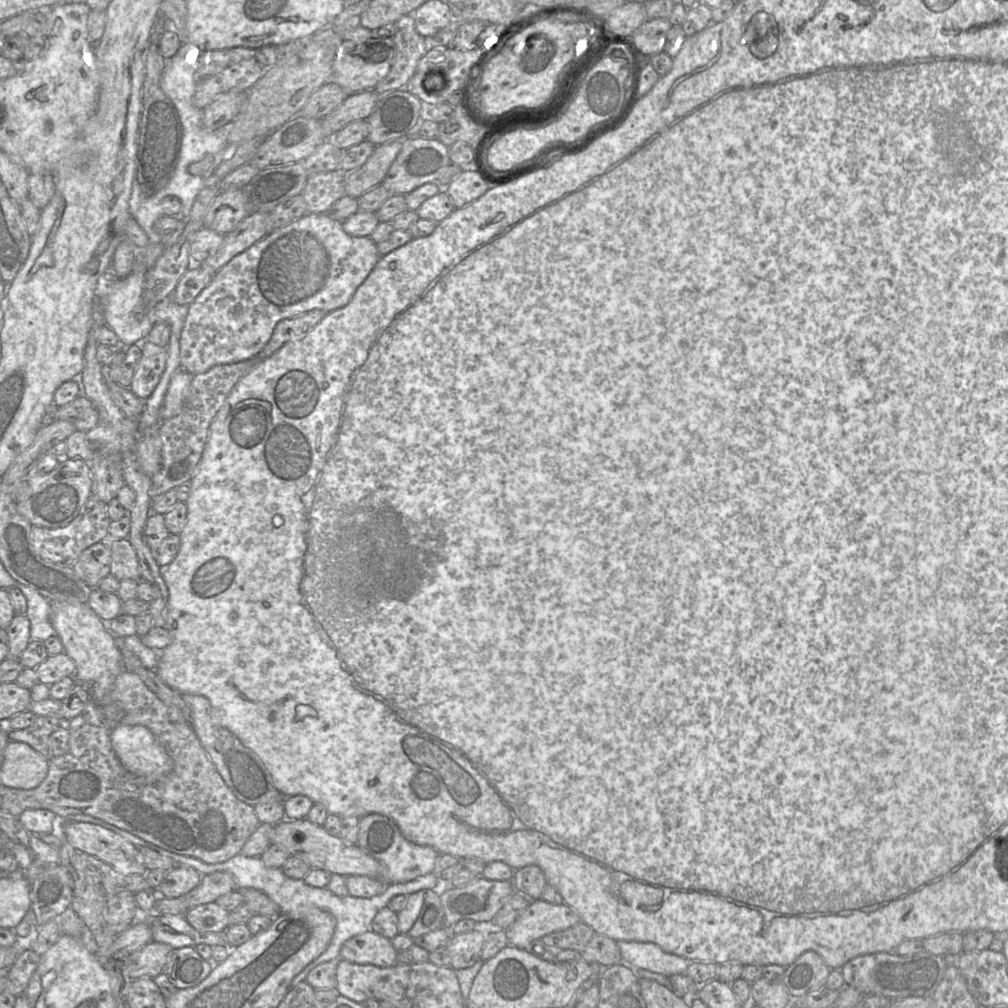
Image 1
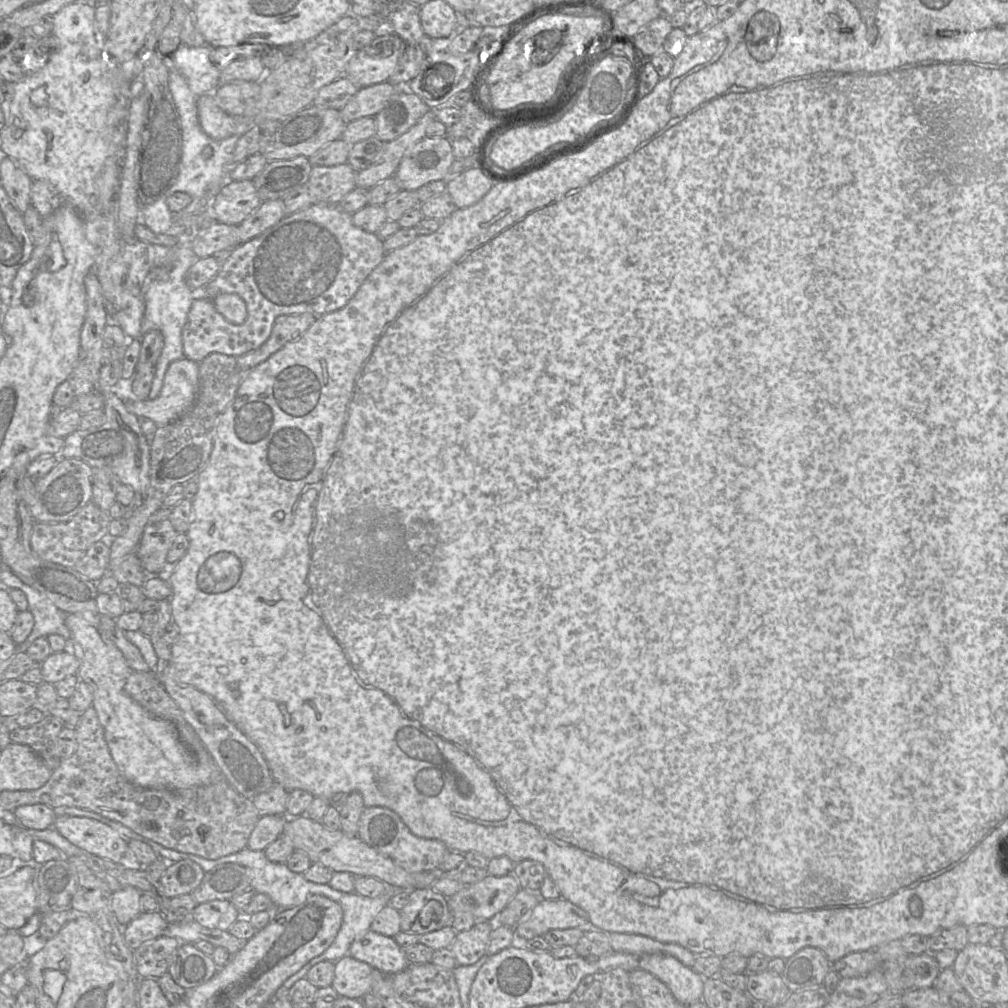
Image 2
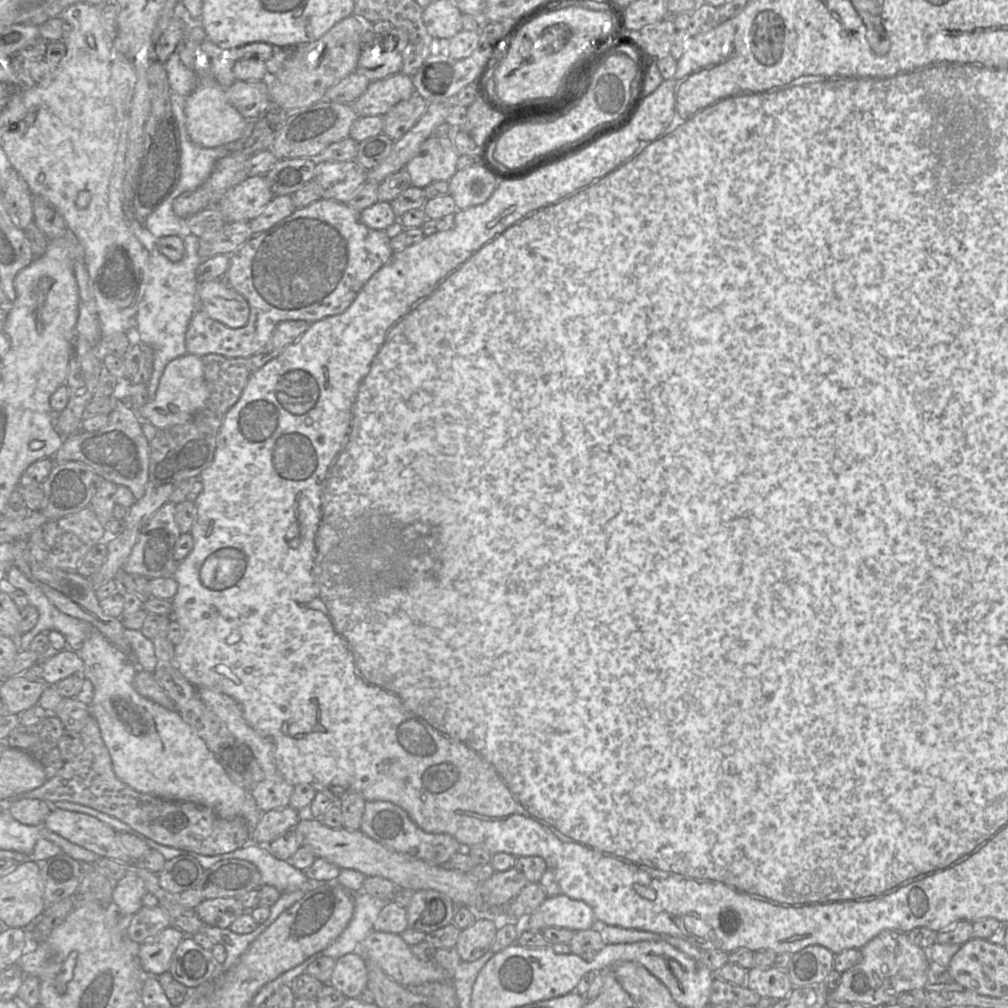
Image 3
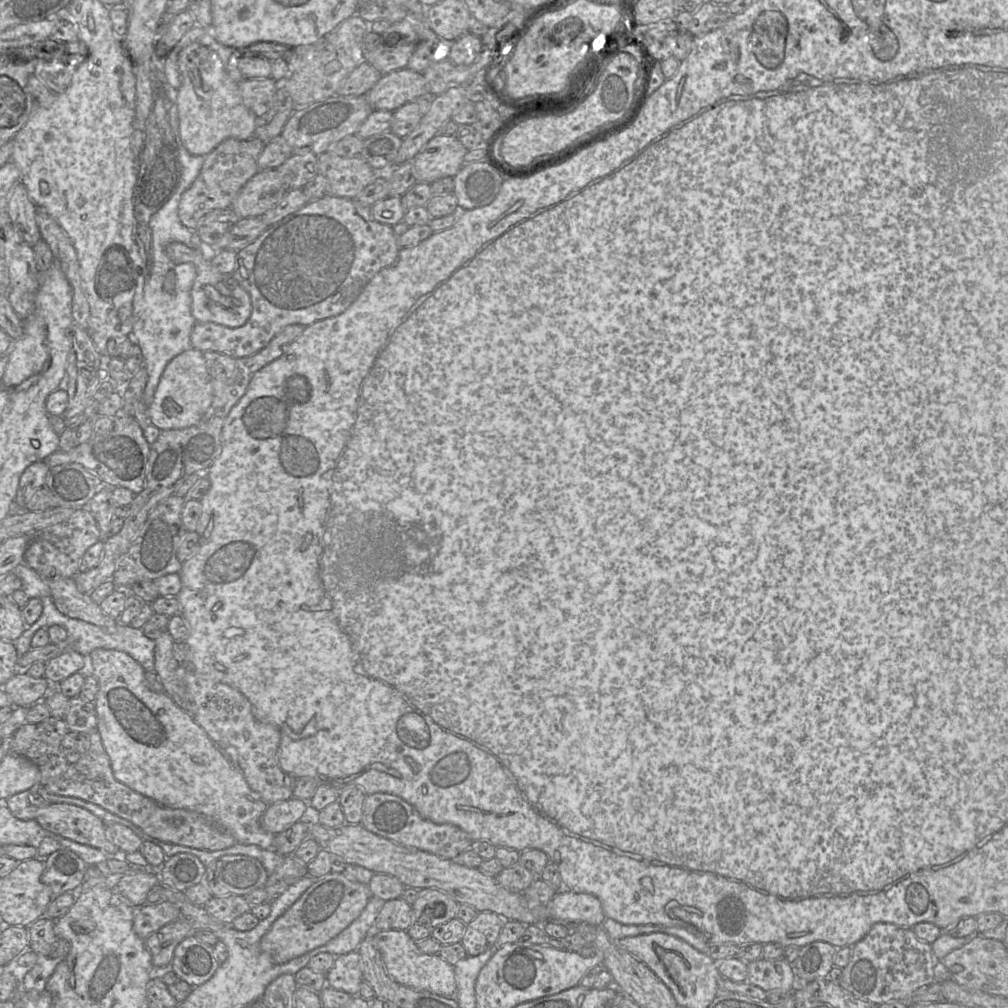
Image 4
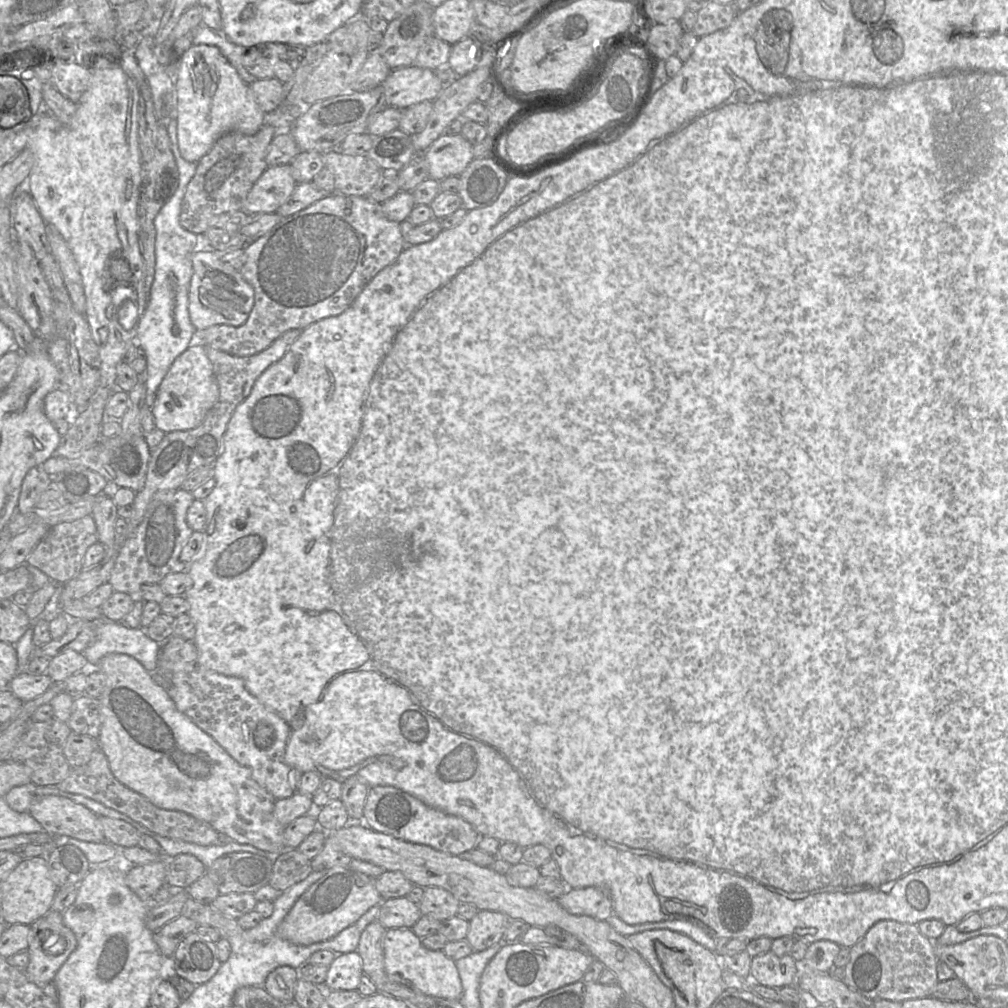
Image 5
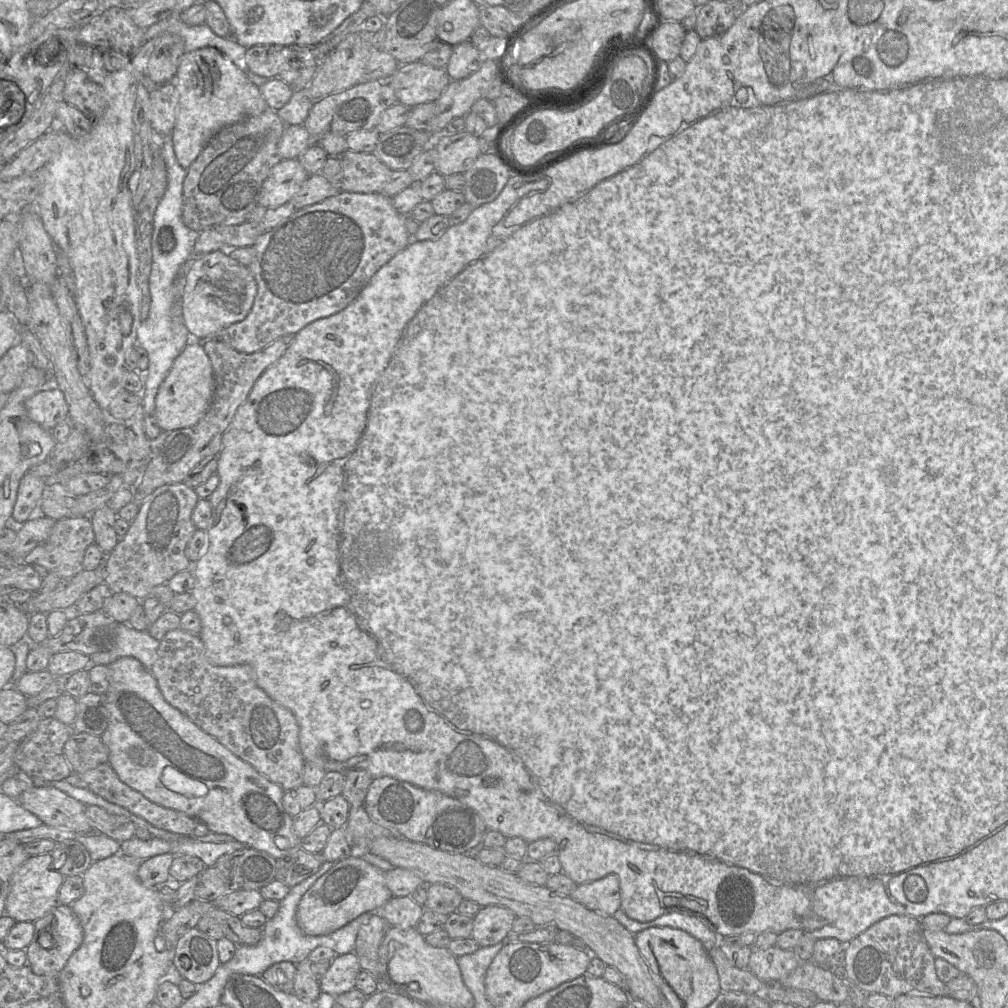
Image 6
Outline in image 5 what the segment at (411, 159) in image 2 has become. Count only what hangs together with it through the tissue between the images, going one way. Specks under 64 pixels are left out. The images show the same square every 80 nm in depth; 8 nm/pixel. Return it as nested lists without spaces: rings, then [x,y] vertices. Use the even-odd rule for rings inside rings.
[[[461,134],[439,136],[423,152],[428,162],[429,178],[440,181],[450,176],[459,176],[474,159],[473,147]]]

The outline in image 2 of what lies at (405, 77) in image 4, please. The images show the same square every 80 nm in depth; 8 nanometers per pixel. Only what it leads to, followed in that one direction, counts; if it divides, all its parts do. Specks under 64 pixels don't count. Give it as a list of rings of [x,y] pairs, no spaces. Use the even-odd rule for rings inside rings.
[[[389,81],[359,88],[356,94],[340,109],[344,122],[375,116],[386,104],[388,99],[404,86],[397,86]]]

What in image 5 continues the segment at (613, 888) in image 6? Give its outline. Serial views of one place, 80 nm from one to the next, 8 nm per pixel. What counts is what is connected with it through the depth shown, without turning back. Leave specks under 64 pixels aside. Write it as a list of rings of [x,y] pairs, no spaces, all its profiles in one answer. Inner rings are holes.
[[[589,886],[568,889],[557,900],[570,914],[590,916],[598,920],[606,920],[613,914],[612,899],[607,888]]]

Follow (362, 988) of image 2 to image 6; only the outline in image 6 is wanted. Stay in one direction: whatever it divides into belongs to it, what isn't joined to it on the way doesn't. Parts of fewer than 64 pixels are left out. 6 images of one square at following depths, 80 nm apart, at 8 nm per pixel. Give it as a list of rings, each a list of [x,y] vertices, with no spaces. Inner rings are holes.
[[[354,952],[335,955],[330,967],[319,981],[320,990],[335,997],[349,992],[355,988],[360,970],[360,963]]]

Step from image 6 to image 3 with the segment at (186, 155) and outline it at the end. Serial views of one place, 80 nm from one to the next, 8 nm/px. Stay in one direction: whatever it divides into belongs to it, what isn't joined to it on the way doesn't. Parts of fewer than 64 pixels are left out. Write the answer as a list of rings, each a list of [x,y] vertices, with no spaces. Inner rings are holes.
[[[188,30],[178,45],[181,62],[193,70],[197,77],[197,85],[185,102],[186,128],[191,140],[205,148],[215,148],[239,140],[248,120],[227,100],[225,89],[214,78],[208,55],[201,49],[199,42],[190,38]]]

